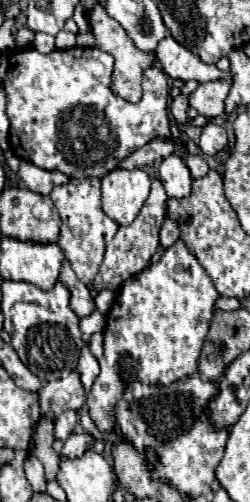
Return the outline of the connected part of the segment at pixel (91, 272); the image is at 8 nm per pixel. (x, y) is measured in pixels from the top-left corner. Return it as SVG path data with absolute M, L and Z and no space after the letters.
M98 178L70 180L64 186L54 186L50 198L62 218L58 246L64 250L66 258L70 260L78 280L90 284L96 272L100 270L106 244L112 240L112 234L116 232L116 222L108 218L100 208L100 180Z

